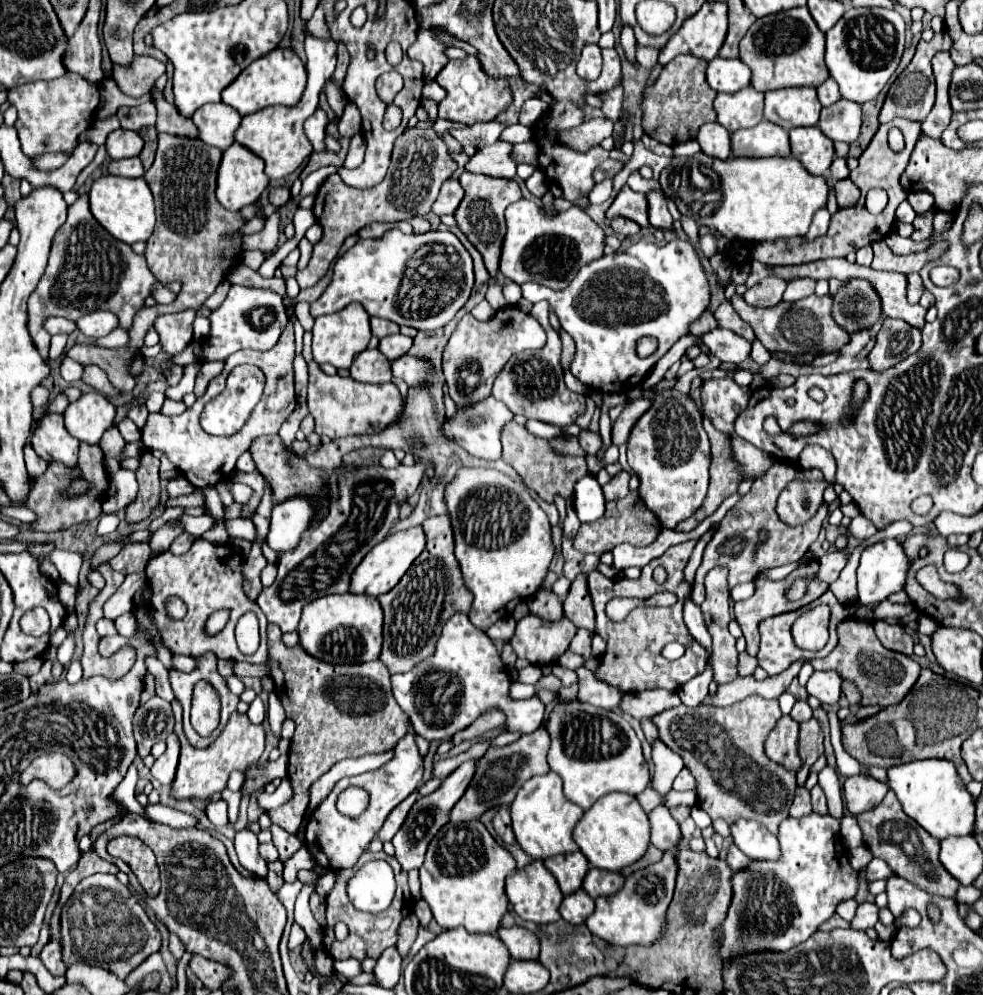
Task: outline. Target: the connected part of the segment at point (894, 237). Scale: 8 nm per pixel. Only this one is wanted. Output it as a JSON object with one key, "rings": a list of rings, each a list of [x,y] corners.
{"rings":[[[895,231],[889,233],[889,237],[885,237],[885,243],[891,247],[893,253],[897,255],[909,255],[915,251],[925,251],[925,247],[929,245],[929,241],[923,243],[913,243],[910,238],[899,237]]]}

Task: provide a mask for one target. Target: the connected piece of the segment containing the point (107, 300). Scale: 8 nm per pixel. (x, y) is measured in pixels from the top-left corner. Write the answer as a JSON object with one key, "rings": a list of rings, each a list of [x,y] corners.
{"rings":[[[87,195],[69,207],[67,221],[57,229],[51,245],[49,263],[37,289],[29,297],[29,333],[43,359],[49,353],[51,335],[45,333],[45,317],[65,317],[77,321],[89,311],[111,311],[119,319],[119,327],[129,329],[135,313],[151,297],[157,279],[147,267],[145,255],[137,255],[129,245],[113,239],[91,215]]]}

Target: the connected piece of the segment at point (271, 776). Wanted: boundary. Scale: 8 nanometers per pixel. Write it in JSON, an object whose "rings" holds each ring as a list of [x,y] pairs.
{"rings":[[[281,755],[277,761],[265,761],[263,765],[255,763],[245,773],[243,791],[253,795],[259,787],[265,787],[267,783],[273,783],[275,779],[283,777],[287,777],[287,755]]]}

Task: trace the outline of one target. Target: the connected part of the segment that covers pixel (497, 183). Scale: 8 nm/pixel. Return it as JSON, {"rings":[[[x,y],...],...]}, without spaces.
{"rings":[[[463,171],[459,181],[461,181],[461,187],[465,189],[465,197],[455,213],[457,225],[465,233],[465,237],[477,247],[477,251],[483,255],[487,271],[491,273],[491,277],[495,277],[495,273],[499,269],[499,255],[501,255],[501,245],[503,245],[503,237],[505,237],[503,211],[507,209],[507,205],[521,199],[521,189],[515,179],[497,179],[497,177],[477,175],[477,173],[469,173],[469,171]]]}

